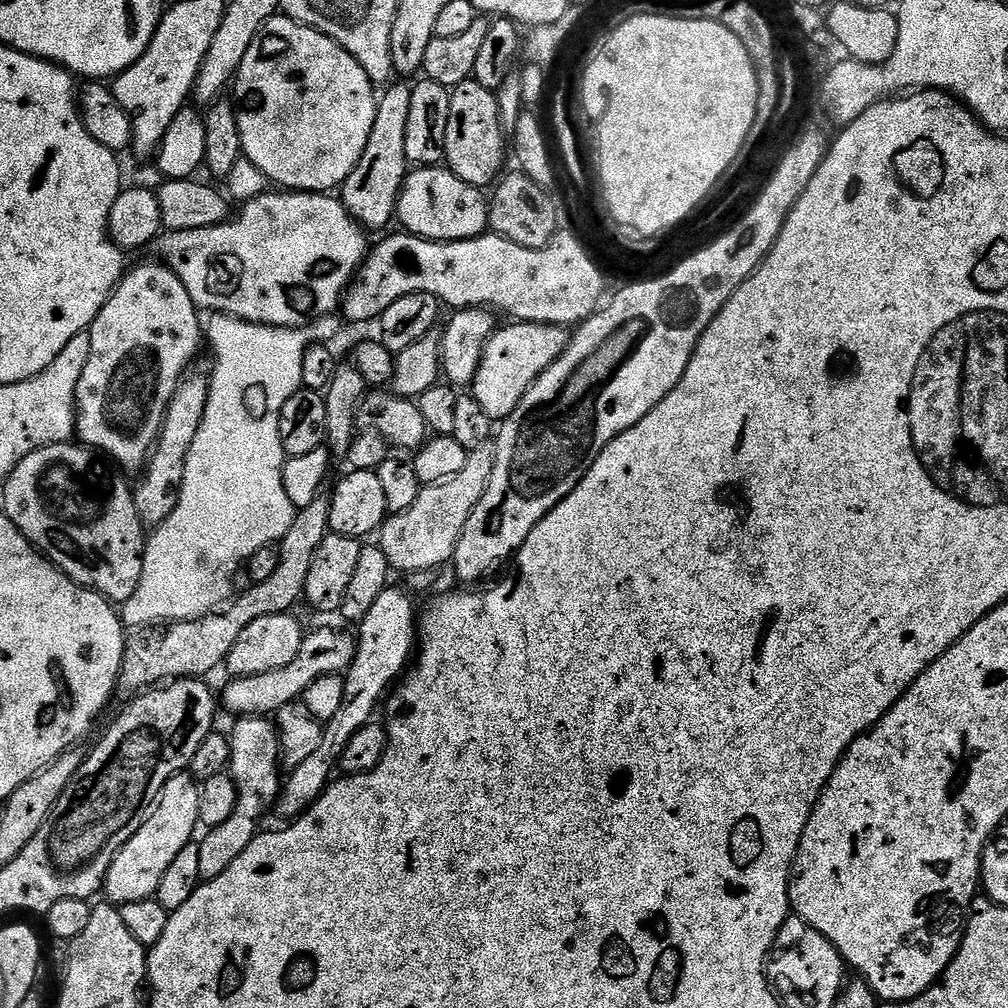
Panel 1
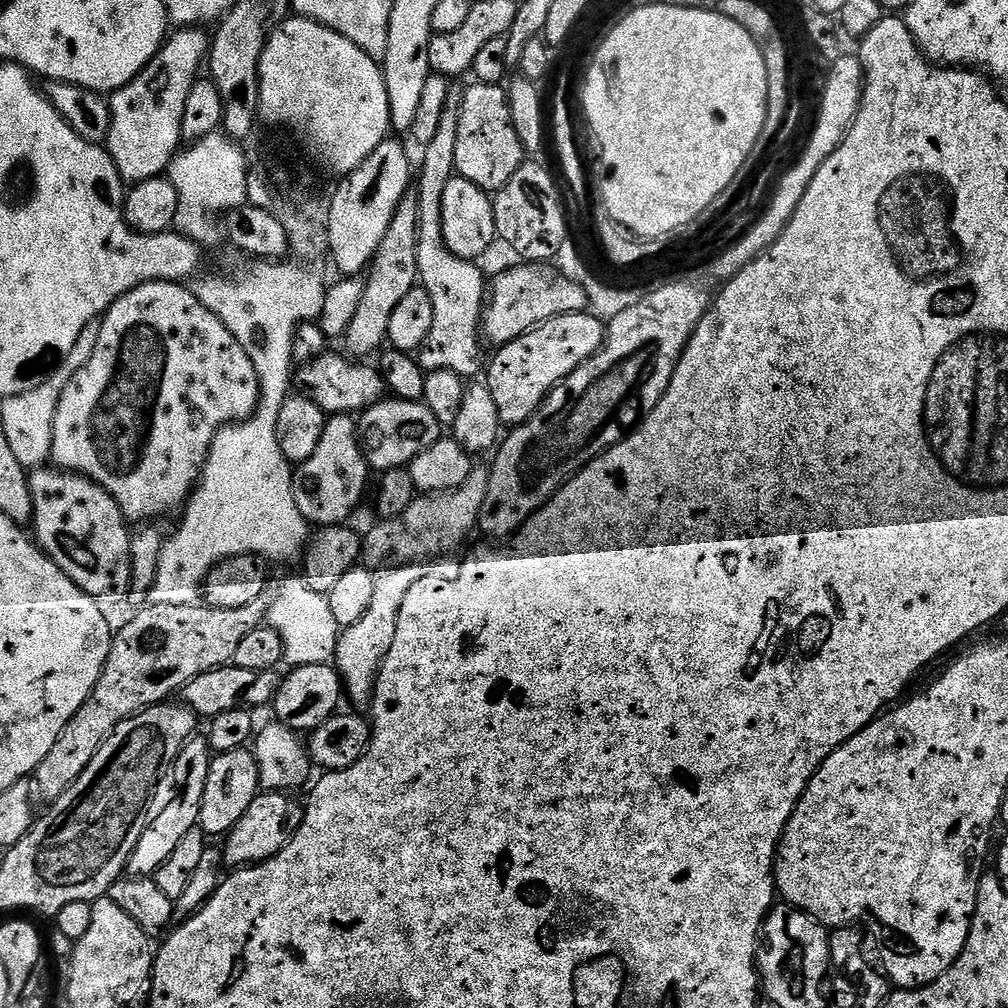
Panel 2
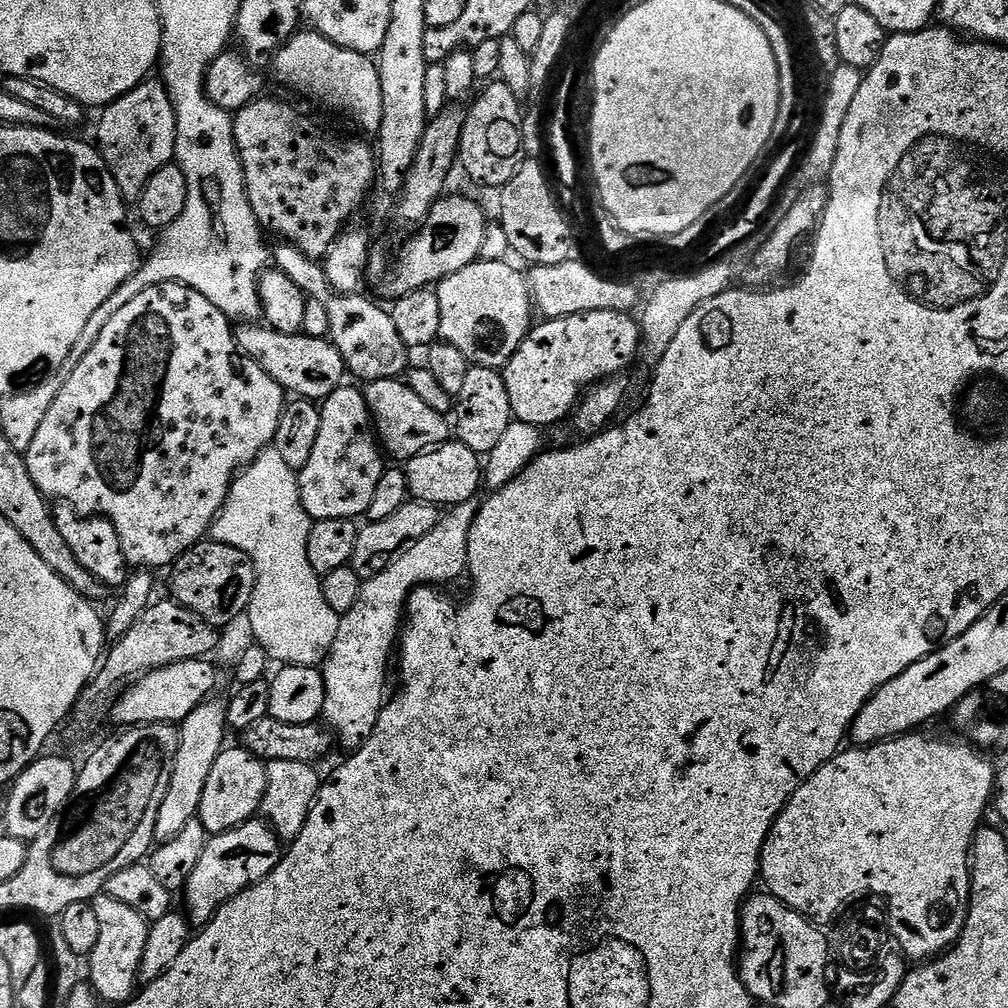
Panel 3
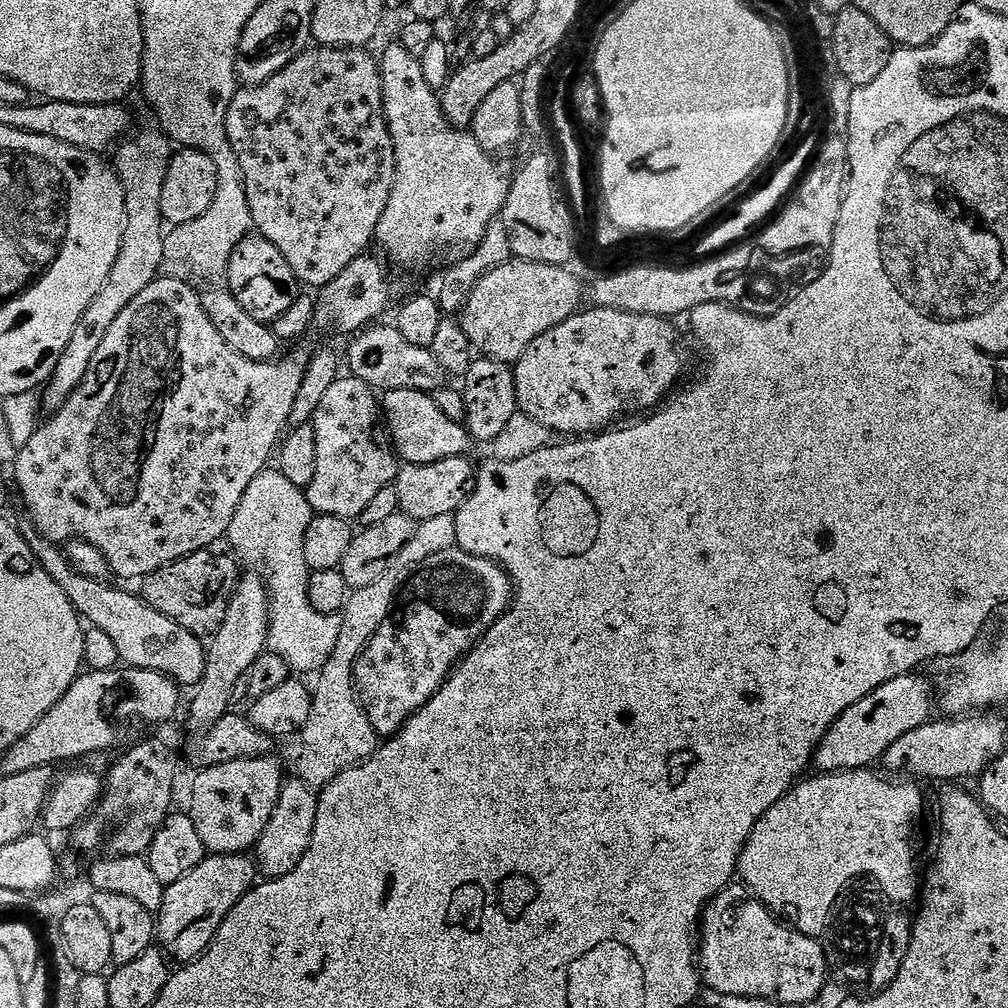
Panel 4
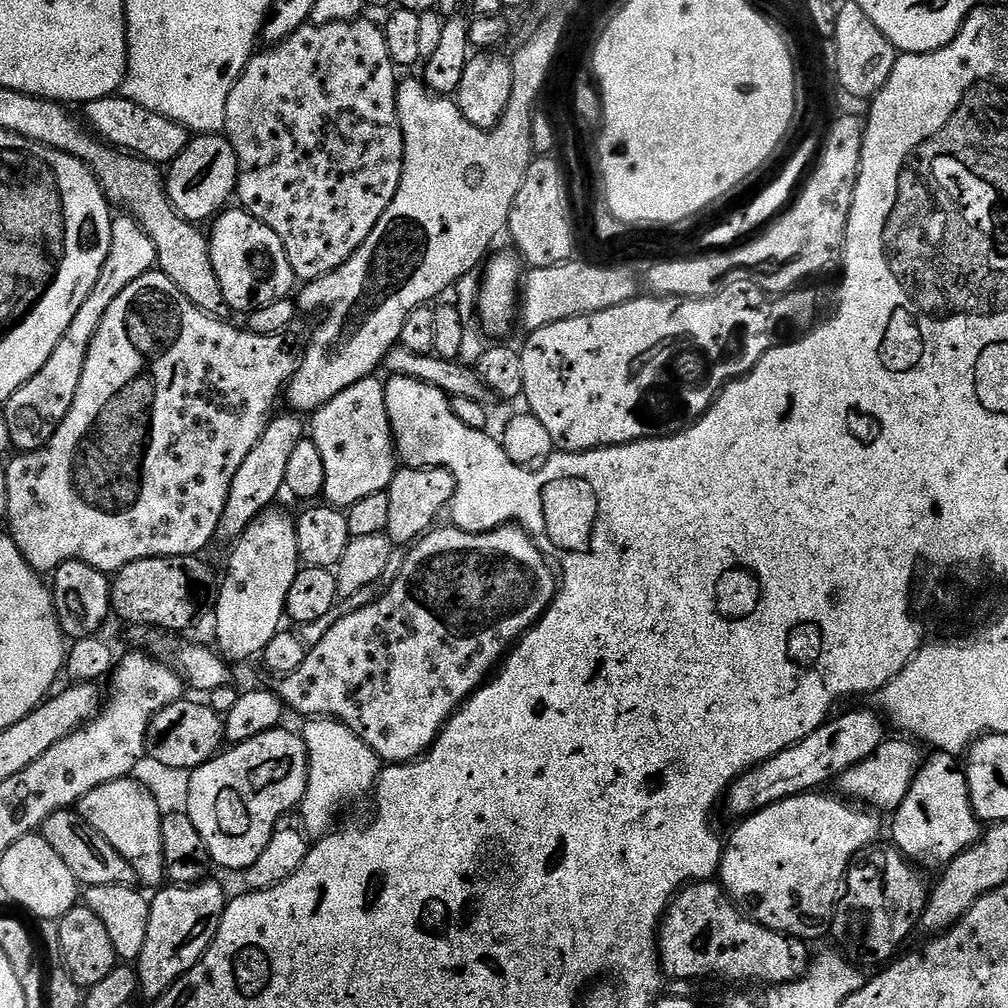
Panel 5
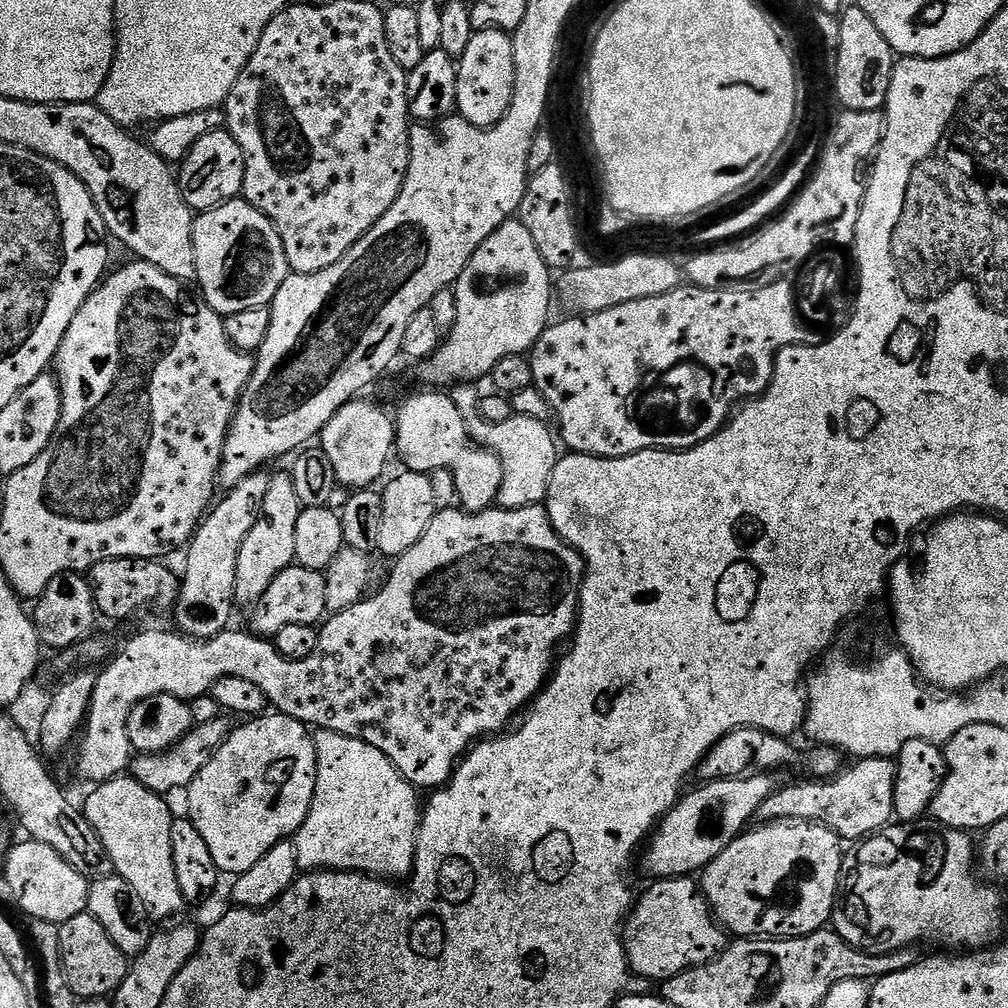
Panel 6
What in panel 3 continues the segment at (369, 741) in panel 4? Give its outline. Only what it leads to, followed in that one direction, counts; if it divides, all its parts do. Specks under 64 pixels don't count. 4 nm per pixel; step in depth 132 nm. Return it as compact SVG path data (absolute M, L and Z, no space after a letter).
M469 502L466 504L453 504L441 515L439 522L434 526L434 530L430 530L430 534L426 534L423 538L418 538L414 543L409 544L395 560L390 561L386 566L386 570L382 570L382 574L374 574L374 578L363 581L360 585L360 593L358 594L358 602L354 602L354 606L345 616L340 617L340 625L338 626L338 634L334 638L334 646L330 646L328 657L324 659L322 671L324 673L324 685L326 686L326 702L324 703L323 723L334 733L335 739L347 750L355 750L360 748L370 738L370 734L374 734L374 726L380 717L380 711L385 706L386 695L384 696L384 687L388 684L388 655L393 655L394 649L398 644L398 637L402 632L402 617L406 612L408 595L415 588L421 587L425 582L436 582L432 580L456 580L462 577L468 571L468 539L470 538L470 526L474 526L474 518L476 517L477 505Z

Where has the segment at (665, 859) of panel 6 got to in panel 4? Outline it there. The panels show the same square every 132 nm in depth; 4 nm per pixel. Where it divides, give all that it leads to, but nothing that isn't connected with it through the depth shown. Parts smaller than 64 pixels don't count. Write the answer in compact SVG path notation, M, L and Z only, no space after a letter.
M920 674L899 676L866 694L862 702L854 702L850 710L846 710L830 726L830 730L822 738L816 751L815 767L821 773L853 772L859 768L871 769L875 762L883 761L886 750L902 738L902 734L910 734L910 730L918 730L918 726L929 723L934 713L934 692L932 684Z

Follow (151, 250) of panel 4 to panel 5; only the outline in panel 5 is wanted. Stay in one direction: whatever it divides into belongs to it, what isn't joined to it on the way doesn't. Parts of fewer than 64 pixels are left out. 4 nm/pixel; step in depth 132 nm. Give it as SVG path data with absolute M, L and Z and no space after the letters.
M120 214L112 221L112 237L110 238L110 254L106 254L106 262L102 262L102 274L98 274L98 282L94 282L94 290L86 294L86 302L78 306L78 314L66 326L66 334L58 338L58 346L54 346L54 354L46 358L46 366L30 378L30 382L14 393L3 405L4 428L8 431L8 440L16 447L17 453L36 452L54 438L58 426L70 414L70 406L74 406L74 394L78 394L78 382L82 382L82 370L86 366L86 354L90 350L90 342L94 334L106 318L106 310L114 303L114 298L130 286L130 282L138 282L142 274L153 271L157 267L154 242L146 234L143 226L127 214Z

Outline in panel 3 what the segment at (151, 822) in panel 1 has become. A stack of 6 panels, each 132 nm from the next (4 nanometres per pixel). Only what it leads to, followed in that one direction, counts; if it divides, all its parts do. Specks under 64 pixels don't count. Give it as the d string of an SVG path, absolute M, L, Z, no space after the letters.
M209 698L199 704L193 712L180 721L178 731L178 754L172 763L170 786L166 790L166 798L162 798L162 810L158 810L156 823L156 840L163 842L174 838L186 826L186 822L197 819L202 802L202 790L206 790L206 778L210 778L210 770L214 770L214 762L226 747L224 735L230 732L228 727L228 706L222 699Z

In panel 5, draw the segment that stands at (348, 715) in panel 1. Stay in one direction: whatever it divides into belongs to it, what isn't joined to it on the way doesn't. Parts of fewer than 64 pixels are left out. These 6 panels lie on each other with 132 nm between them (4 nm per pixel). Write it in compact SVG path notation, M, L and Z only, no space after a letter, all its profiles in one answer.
M209 878L202 884L192 884L189 888L164 886L155 897L151 897L148 906L148 925L146 926L146 943L142 946L142 954L135 961L136 977L140 979L140 994L145 1001L155 1002L165 996L188 971L206 954L206 950L214 942L220 929L226 907L226 895L220 884Z

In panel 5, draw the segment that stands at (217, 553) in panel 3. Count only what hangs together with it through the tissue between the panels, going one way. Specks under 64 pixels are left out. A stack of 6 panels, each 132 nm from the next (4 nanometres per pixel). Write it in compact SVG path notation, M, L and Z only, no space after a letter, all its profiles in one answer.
M159 556L135 560L111 577L112 612L128 624L145 624L148 630L184 632L196 616L216 603L218 572L206 561L194 556Z

